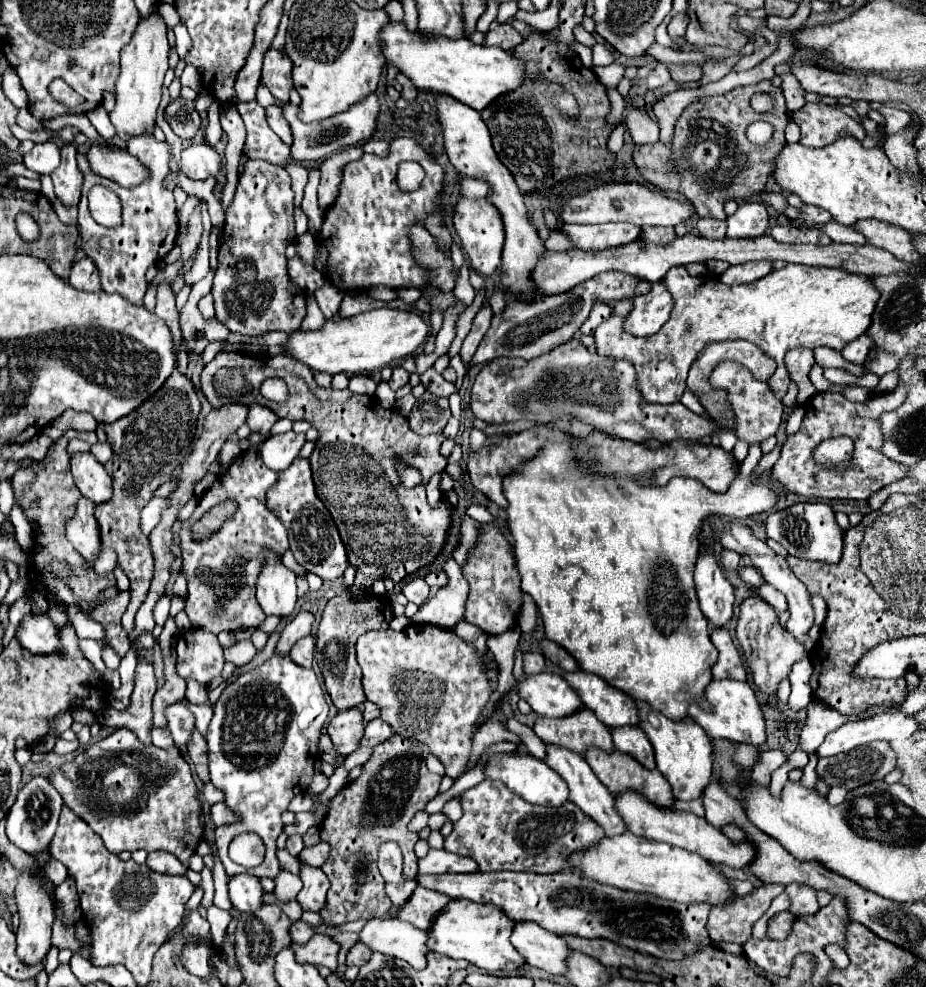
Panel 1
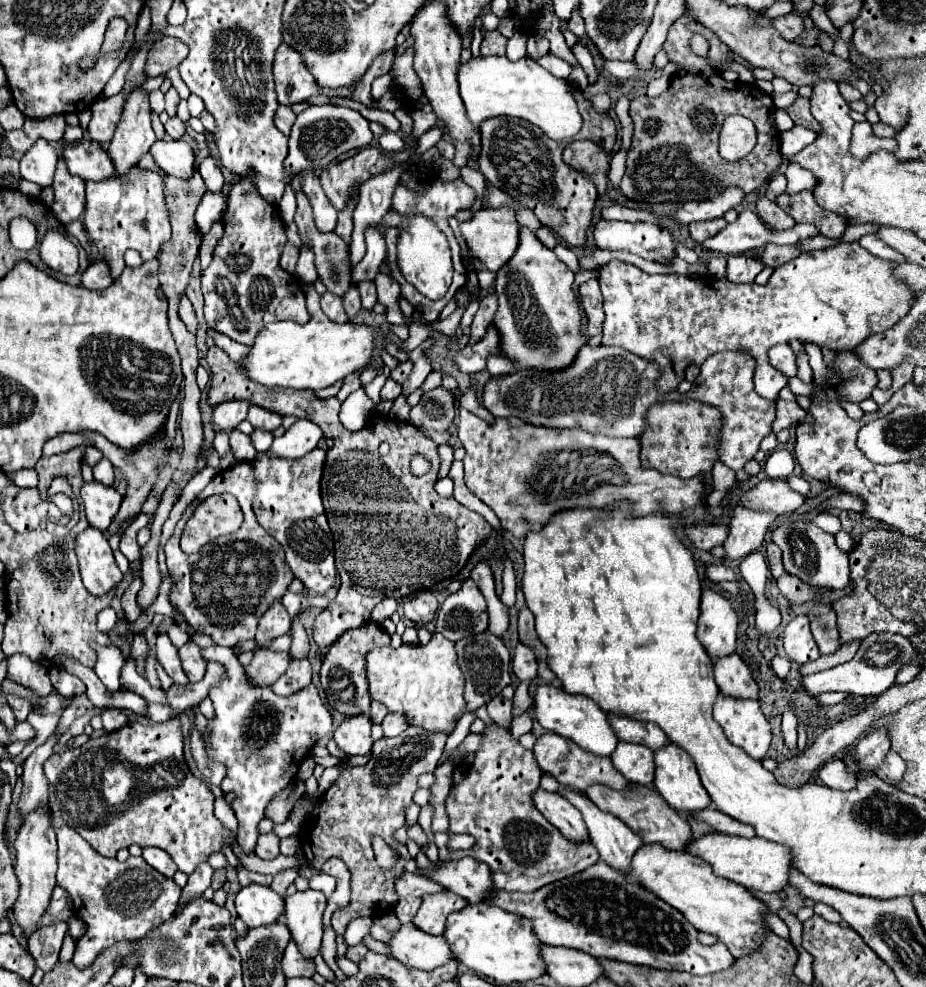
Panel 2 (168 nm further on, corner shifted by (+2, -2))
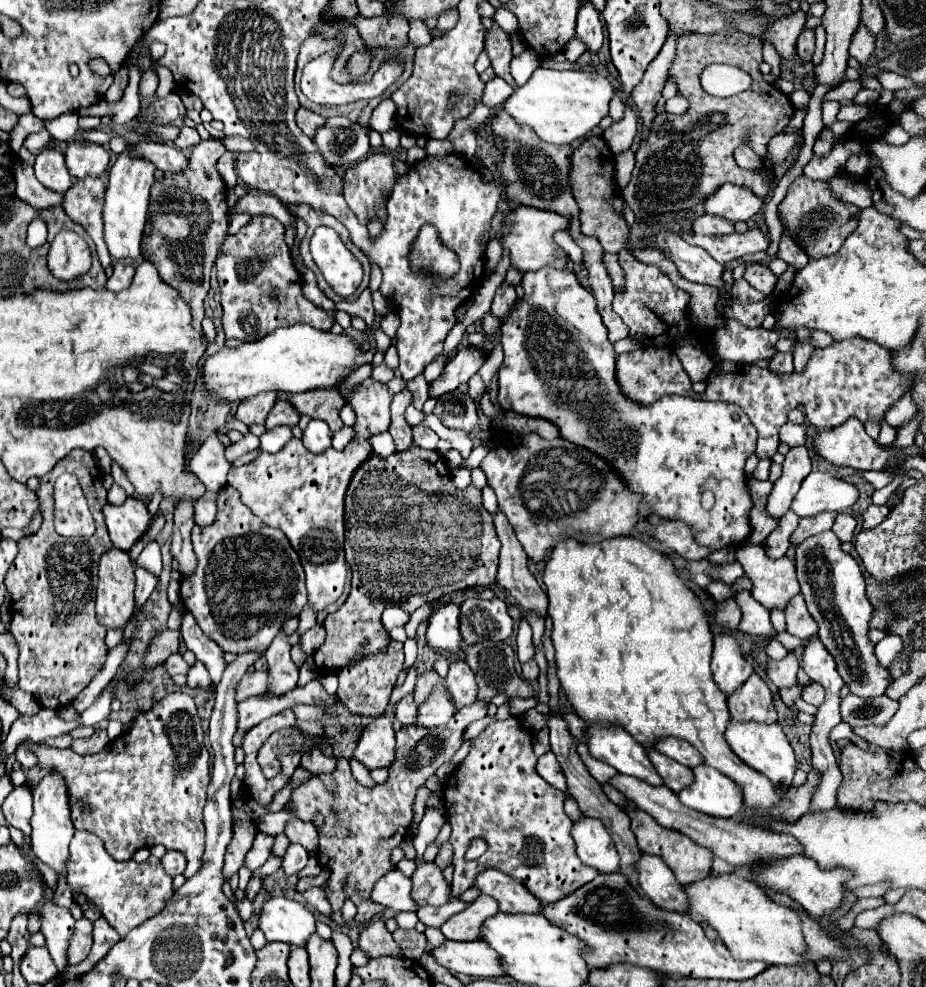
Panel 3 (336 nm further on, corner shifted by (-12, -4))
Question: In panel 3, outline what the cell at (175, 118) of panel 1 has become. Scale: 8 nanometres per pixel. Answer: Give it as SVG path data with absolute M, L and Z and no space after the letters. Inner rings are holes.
M184 126L184 128L180 130L180 136L174 140L174 144L176 144L178 148L186 150L186 148L196 146L200 140L202 140L202 138L200 138L200 134L196 132L196 128L186 128L186 126Z

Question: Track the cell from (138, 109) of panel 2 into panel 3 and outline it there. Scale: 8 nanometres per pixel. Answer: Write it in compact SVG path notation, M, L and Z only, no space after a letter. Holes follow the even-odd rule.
M124 150L114 166L110 168L108 188L106 188L106 202L102 210L104 220L104 238L112 258L138 258L140 256L140 240L148 212L148 196L154 184L154 170L156 166L144 158L134 156L132 152Z

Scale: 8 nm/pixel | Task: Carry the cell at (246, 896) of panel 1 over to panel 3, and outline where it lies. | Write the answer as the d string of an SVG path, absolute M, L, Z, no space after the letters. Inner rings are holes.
M278 896L264 902L258 914L258 928L268 942L304 946L308 936L316 930L316 916L300 902Z

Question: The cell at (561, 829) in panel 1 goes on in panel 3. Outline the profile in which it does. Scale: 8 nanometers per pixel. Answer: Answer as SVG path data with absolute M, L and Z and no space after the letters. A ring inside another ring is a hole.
M492 722L478 738L474 738L474 746L470 754L466 756L464 764L456 768L446 780L442 796L444 796L444 810L452 826L450 842L454 846L454 860L452 860L454 896L470 888L474 876L486 868L496 868L508 874L510 878L520 880L528 888L528 892L534 894L540 902L556 902L598 876L596 868L582 864L582 860L578 860L576 856L574 840L570 836L570 818L564 812L566 794L550 786L546 780L542 780L542 776L538 776L532 736L524 726L512 724L506 726L502 732L502 722ZM466 834L482 834L482 838L486 838L488 842L486 854L480 856L478 860L470 860L470 862L464 860Z

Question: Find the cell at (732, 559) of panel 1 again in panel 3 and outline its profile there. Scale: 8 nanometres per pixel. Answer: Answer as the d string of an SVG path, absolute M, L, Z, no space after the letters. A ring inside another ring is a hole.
M806 446L790 448L782 466L784 466L784 472L774 482L774 488L772 488L768 502L766 502L766 514L772 516L776 522L780 522L782 516L790 510L792 498L796 496L804 476L808 476L812 472L808 448Z

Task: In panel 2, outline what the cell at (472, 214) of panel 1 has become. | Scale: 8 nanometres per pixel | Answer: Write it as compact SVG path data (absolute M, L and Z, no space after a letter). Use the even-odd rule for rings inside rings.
M500 206L500 208L478 210L472 220L460 224L460 230L462 230L462 236L468 244L468 248L480 260L480 264L492 272L498 272L516 252L520 224L516 220L516 210L512 210L512 206Z

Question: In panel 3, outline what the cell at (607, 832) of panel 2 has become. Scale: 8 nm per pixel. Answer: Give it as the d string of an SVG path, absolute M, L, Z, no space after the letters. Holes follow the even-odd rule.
M642 852L634 864L638 874L640 890L654 900L660 908L670 908L678 912L686 912L686 894L682 886L676 882L670 868L664 864L662 856Z

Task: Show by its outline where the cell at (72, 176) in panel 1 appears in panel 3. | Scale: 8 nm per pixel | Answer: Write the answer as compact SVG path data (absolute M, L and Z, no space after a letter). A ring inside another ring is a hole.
M102 178L76 180L64 194L62 208L76 224L80 224L90 234L90 238L96 244L100 264L102 268L106 268L112 258L108 248L104 246L104 234L102 234L102 198L104 198Z

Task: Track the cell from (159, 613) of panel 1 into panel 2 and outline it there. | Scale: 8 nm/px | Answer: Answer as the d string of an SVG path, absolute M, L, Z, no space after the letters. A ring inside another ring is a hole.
M158 634L156 640L156 658L162 664L162 668L168 672L168 676L176 682L176 684L186 684L188 678L180 666L180 658L178 658L178 650L172 646L168 634Z

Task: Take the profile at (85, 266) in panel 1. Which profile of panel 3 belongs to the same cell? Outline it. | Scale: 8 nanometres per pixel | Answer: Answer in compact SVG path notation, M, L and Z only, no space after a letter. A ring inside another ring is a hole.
M116 262L114 264L114 272L106 282L106 288L112 290L112 292L120 292L120 290L130 286L132 278L134 278L134 266L128 266L124 262Z

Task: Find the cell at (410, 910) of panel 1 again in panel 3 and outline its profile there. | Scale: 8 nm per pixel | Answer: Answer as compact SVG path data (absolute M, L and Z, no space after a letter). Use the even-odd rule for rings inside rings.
M478 896L474 902L470 902L462 912L450 916L442 926L442 934L448 940L478 940L480 938L480 926L486 918L494 916L498 912L498 904L490 900L490 896Z

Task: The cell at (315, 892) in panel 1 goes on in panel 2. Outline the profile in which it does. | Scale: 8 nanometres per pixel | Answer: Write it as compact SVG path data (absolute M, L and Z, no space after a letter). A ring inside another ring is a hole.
M306 890L286 898L286 926L306 960L314 960L322 940L322 912L326 896L322 892Z

